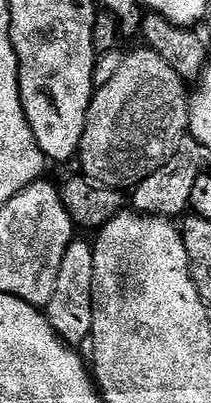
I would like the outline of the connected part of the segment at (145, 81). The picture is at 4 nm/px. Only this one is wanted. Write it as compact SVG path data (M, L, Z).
M142 49L143 51L135 51L124 54L121 70L111 78L107 84L97 88L95 95L91 99L89 105L89 113L85 121L85 133L81 137L81 145L77 156L77 163L80 163L82 174L86 175L92 183L102 185L104 187L117 187L120 189L134 189L138 187L141 181L148 179L154 171L161 169L161 165L165 165L165 161L174 153L175 147L180 139L188 134L189 124L191 121L191 101L189 98L188 84L179 76L177 69L173 69L173 65L169 65L169 61L165 61L165 57L161 57L155 51L150 49Z

